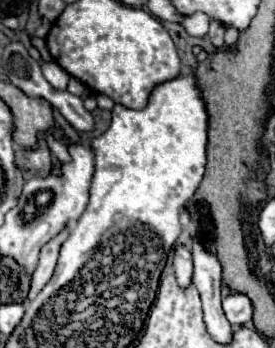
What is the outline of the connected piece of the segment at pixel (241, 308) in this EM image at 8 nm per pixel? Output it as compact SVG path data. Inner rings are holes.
M229 294L223 298L223 312L233 328L241 328L251 322L253 306L249 298L243 298L243 294Z

